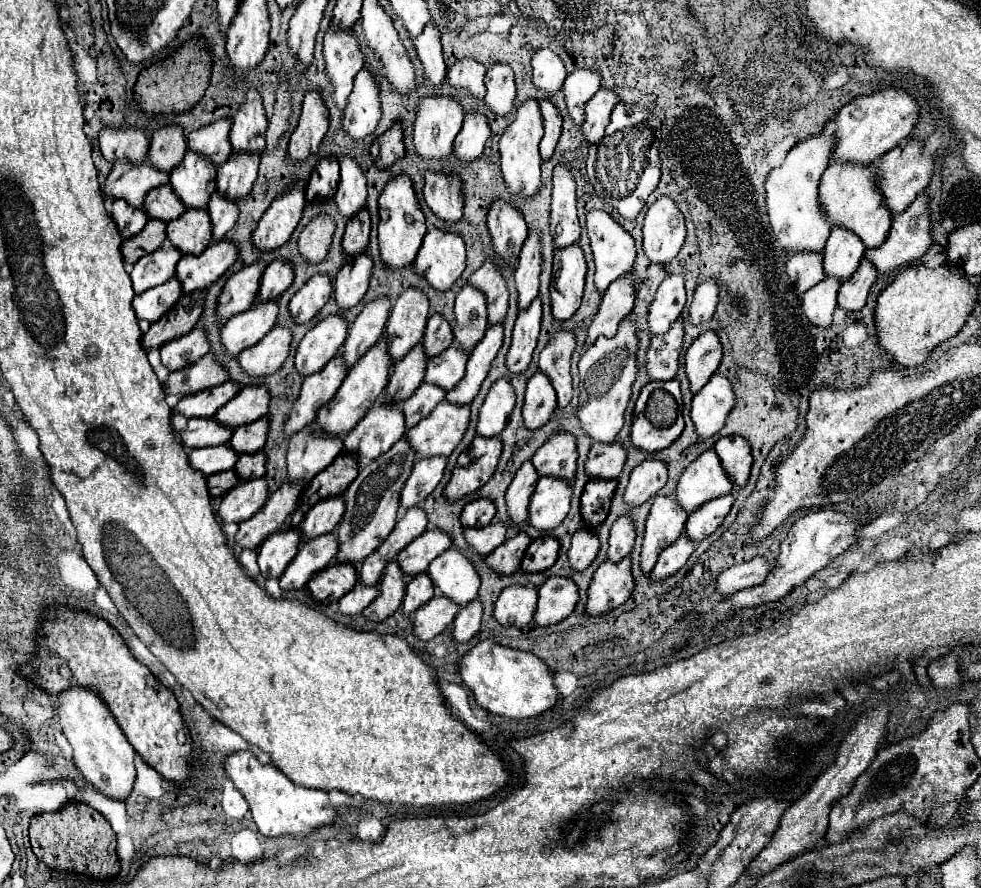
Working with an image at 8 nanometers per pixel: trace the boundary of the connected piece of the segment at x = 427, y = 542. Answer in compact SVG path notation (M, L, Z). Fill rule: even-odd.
M431 529L413 539L401 553L397 555L397 563L405 575L419 575L425 573L429 563L445 549L451 547L451 535L441 529Z

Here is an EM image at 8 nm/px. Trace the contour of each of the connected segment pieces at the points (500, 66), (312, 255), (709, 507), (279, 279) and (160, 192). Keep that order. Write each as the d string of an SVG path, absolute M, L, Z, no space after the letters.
M493 63L485 73L485 103L493 113L509 113L515 99L515 73L507 63Z
M329 215L313 217L299 235L299 251L305 259L319 263L325 259L335 233L335 221Z
M729 493L729 495L717 497L713 501L701 505L697 511L693 511L685 525L687 537L691 537L693 541L701 541L701 539L709 537L723 523L733 501L735 501L735 497Z
M273 261L267 265L263 279L261 279L261 289L257 293L257 303L269 301L279 297L285 289L291 287L293 281L293 263L291 261Z
M161 185L155 187L147 193L145 203L143 203L145 213L151 219L161 219L161 221L173 221L177 219L181 213L185 213L185 203L177 197L177 193L173 191L171 185Z

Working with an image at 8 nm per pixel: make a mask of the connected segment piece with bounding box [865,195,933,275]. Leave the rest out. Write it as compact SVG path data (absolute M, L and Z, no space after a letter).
M917 195L915 201L903 213L897 213L893 217L893 225L889 229L887 239L879 247L865 251L865 257L869 257L869 261L873 261L873 265L877 267L877 271L881 275L897 269L899 265L905 265L905 263L911 263L911 261L919 259L931 247L933 233L931 233L931 209L929 209L929 201L931 201L929 195Z

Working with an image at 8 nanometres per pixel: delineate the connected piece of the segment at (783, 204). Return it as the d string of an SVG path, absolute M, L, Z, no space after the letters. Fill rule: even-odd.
M815 133L809 139L795 145L785 161L771 171L765 181L767 189L767 211L773 227L773 237L787 251L823 251L825 241L831 233L831 223L819 203L819 179L827 169L835 149L835 137L827 133Z

